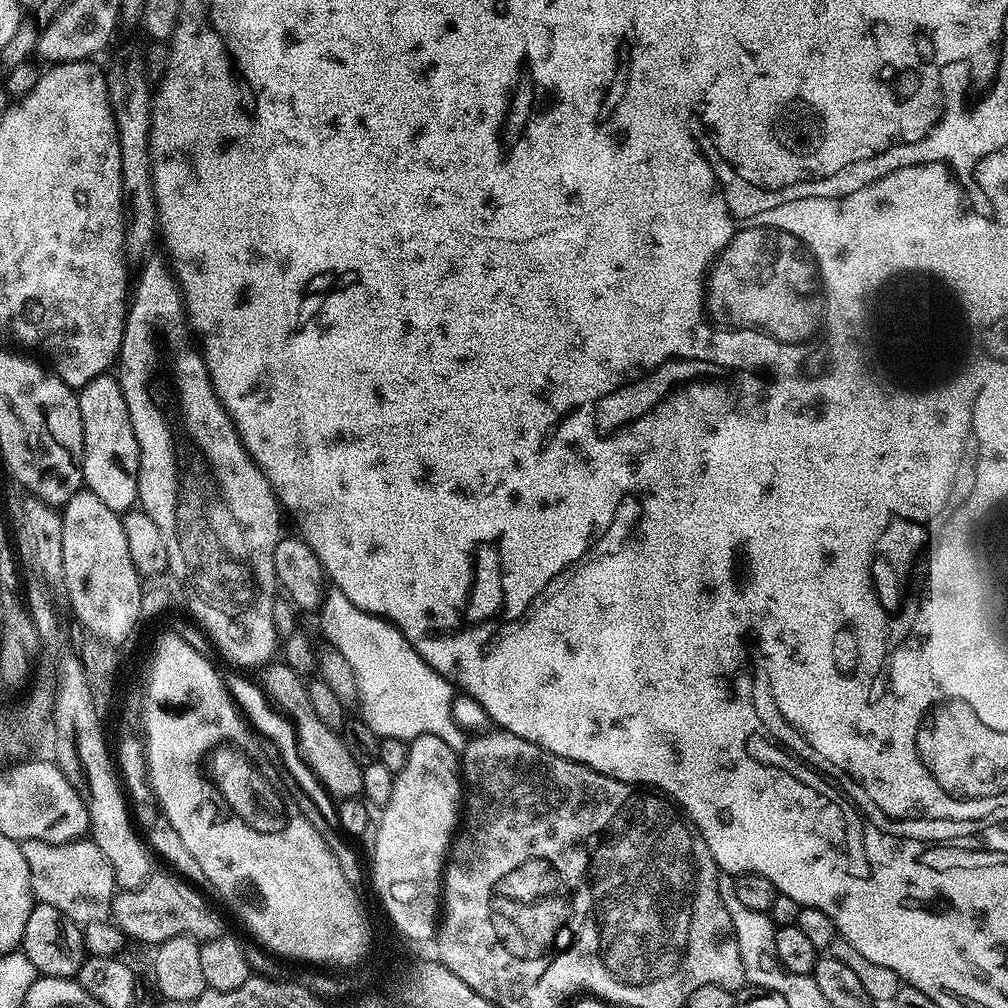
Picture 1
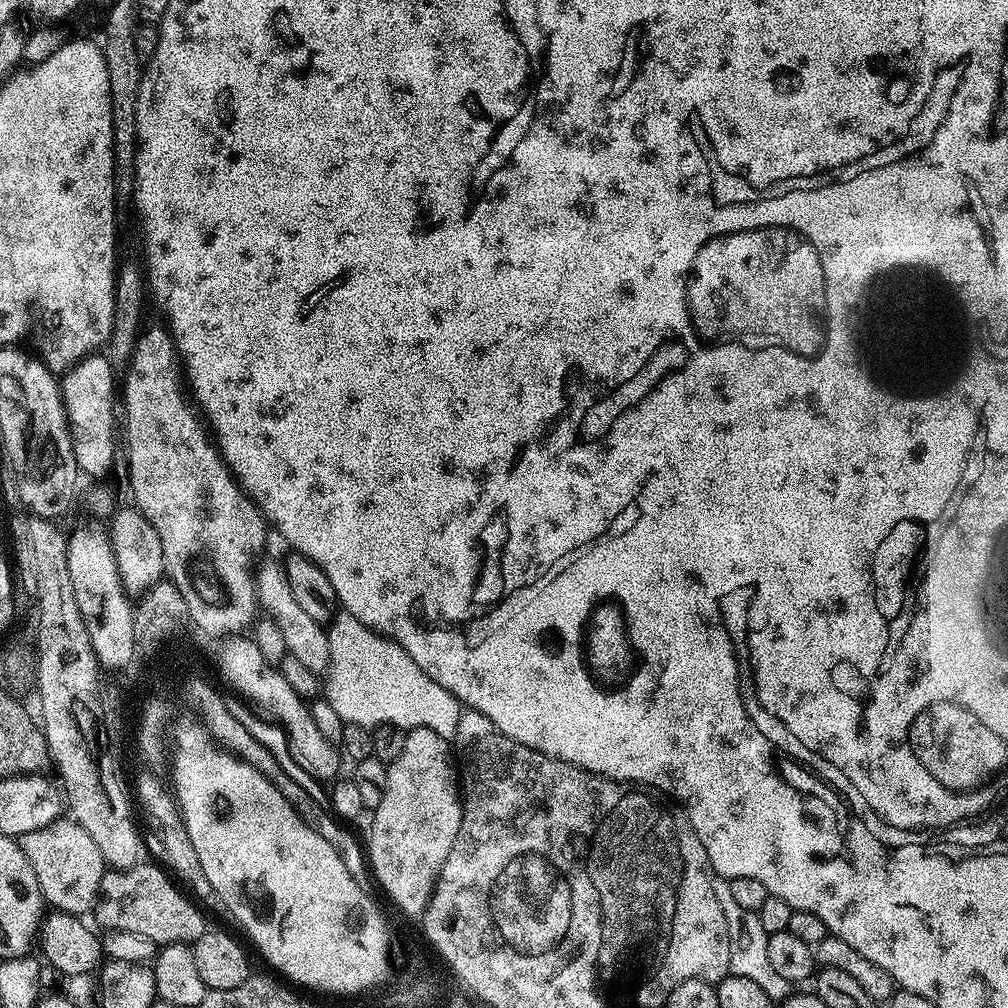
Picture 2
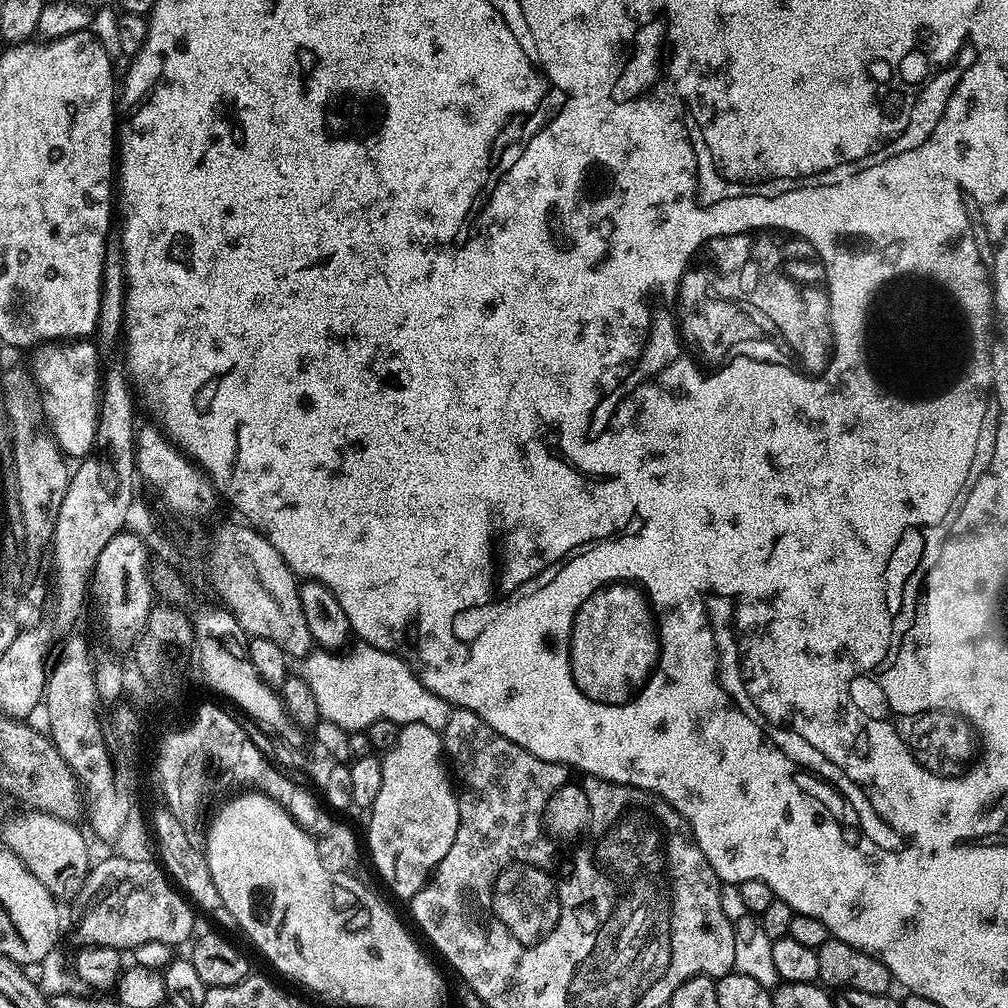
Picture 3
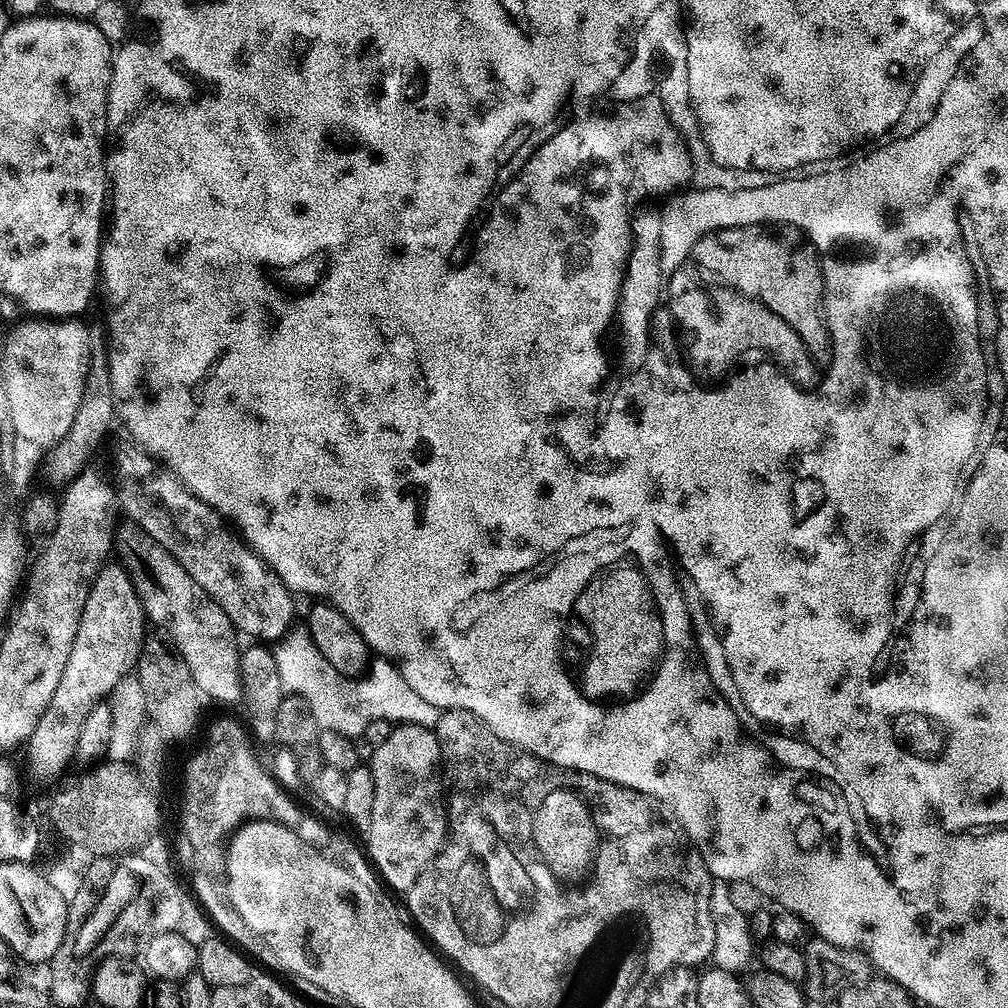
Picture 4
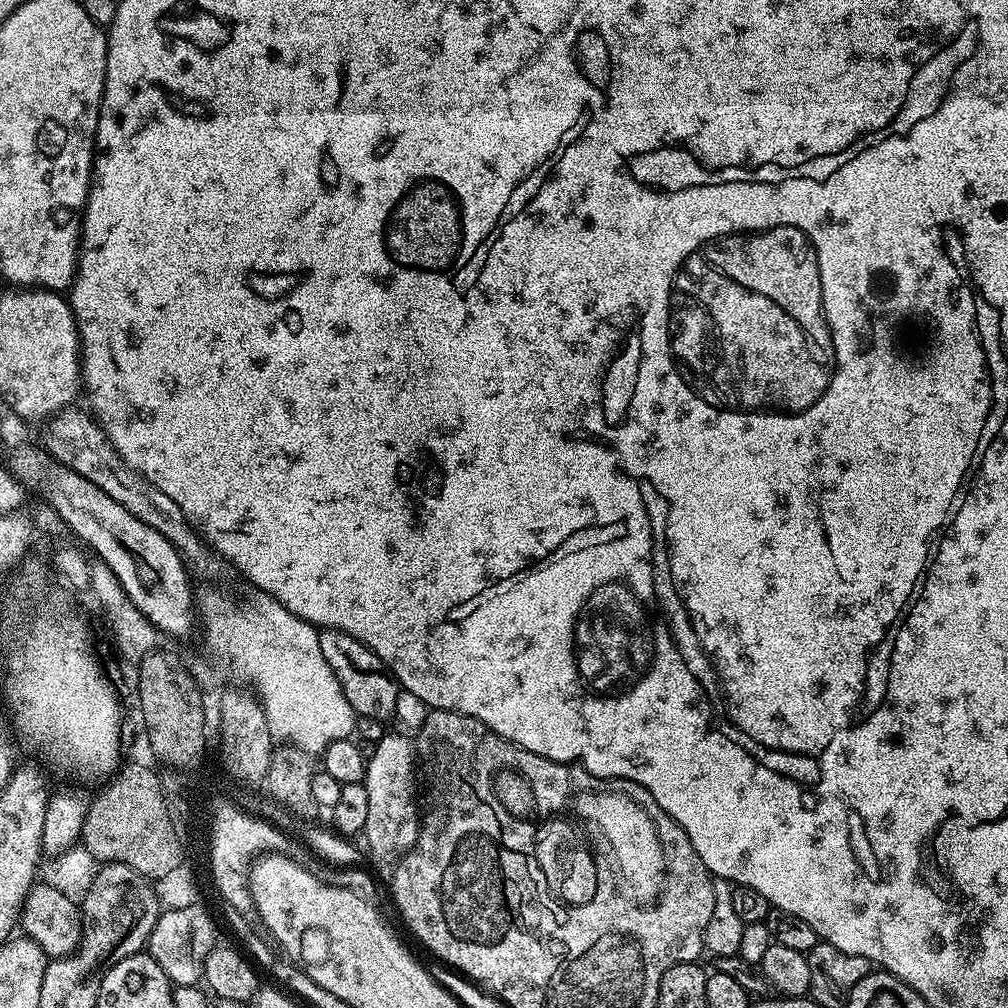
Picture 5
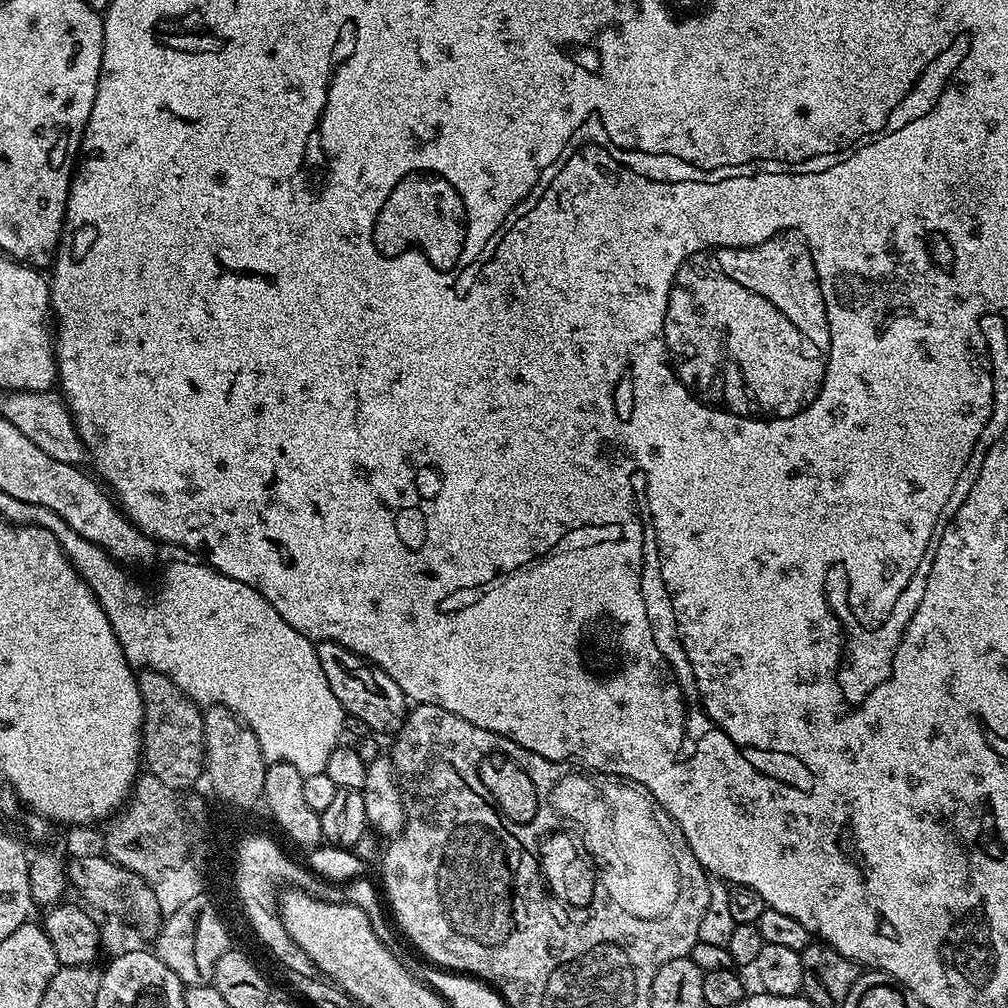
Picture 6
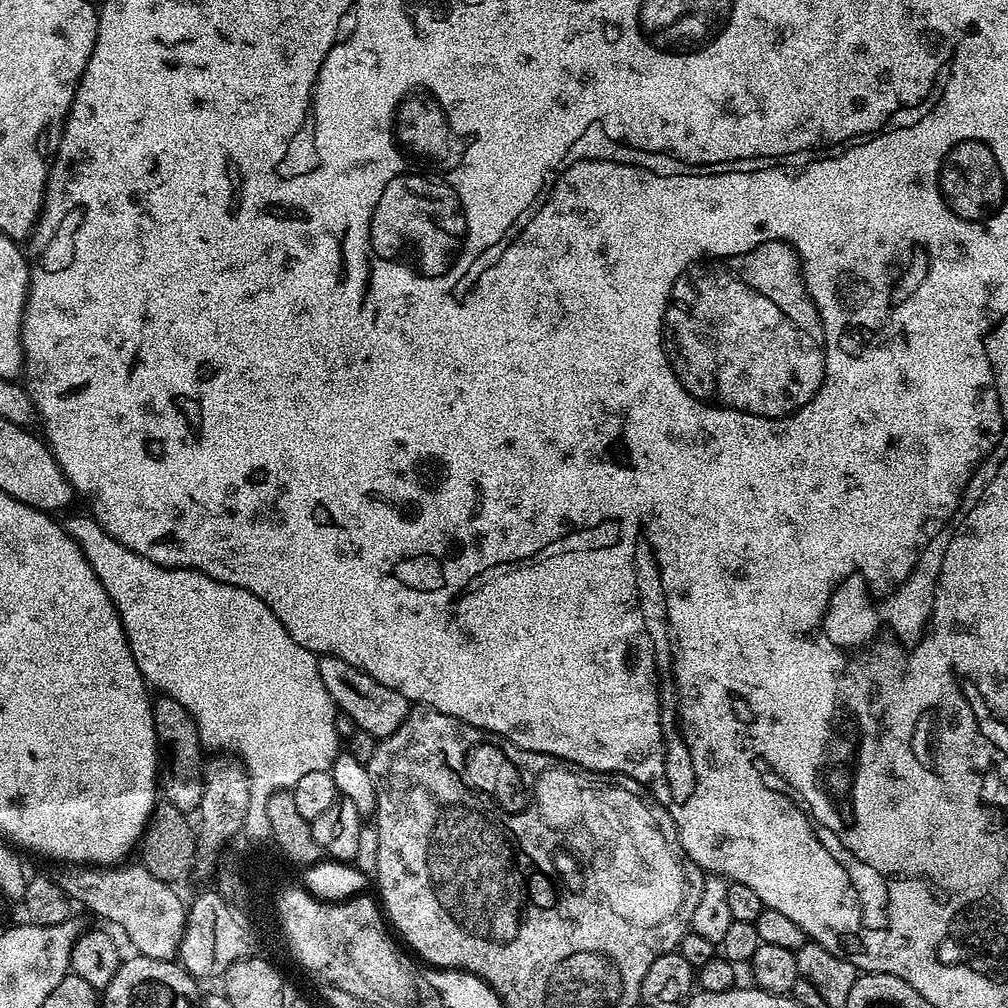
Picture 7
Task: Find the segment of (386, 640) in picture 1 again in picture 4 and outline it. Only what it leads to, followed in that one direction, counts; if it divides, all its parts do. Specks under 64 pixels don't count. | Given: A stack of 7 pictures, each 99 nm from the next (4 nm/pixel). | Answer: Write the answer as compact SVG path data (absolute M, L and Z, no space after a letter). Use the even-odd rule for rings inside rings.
M296 626L285 632L279 640L275 641L271 651L274 662L277 663L278 678L281 679L283 691L288 696L297 696L301 699L321 729L353 738L365 735L368 732L368 724L374 723L375 720L411 722L424 728L435 729L441 709L430 706L430 702L426 702L426 698L414 694L414 690L410 690L410 686L406 686L406 678L402 678L402 674L390 660L373 659L370 664L372 677L365 683L362 682L363 680L343 676L338 670L334 670L334 666L330 666L330 662L326 662L326 658L322 658L318 646L314 646L307 627L304 626L300 626L300 628Z

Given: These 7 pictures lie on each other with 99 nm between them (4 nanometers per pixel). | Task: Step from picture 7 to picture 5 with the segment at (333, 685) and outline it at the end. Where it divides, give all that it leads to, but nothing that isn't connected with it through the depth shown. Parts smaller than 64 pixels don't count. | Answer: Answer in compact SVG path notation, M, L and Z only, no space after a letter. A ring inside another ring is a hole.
M321 628L319 633L318 646L322 646L322 658L326 658L326 666L334 670L342 686L342 694L346 694L346 700L356 711L357 717L364 719L365 716L368 720L390 719L396 712L396 703L402 697L402 689L382 658L378 658L370 646L337 628Z

